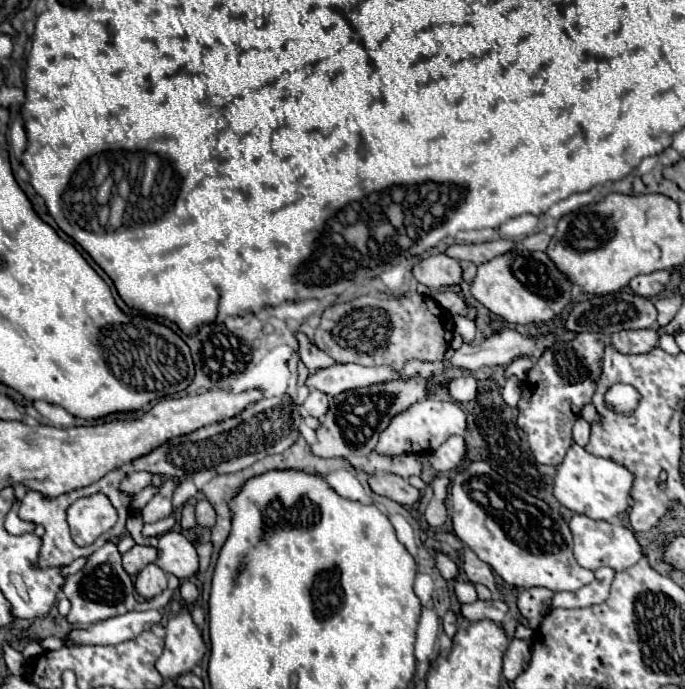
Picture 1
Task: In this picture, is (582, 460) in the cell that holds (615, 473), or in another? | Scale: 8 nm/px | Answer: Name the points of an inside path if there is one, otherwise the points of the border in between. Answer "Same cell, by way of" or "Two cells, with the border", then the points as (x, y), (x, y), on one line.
Same cell, by way of (599, 469)

